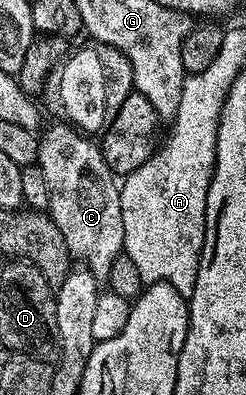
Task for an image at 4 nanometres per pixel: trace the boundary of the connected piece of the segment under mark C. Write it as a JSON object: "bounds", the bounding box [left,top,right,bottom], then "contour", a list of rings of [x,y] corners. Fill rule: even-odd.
{"bounds":[36,122,124,279],"contour":[[[58,122],[46,131],[41,131],[38,139],[38,159],[36,165],[42,169],[44,184],[48,192],[50,219],[60,228],[60,236],[64,236],[66,246],[71,255],[93,272],[95,278],[106,279],[109,268],[118,254],[123,253],[124,216],[120,208],[120,182],[112,168],[105,163],[101,145],[91,140],[83,131],[73,125]]]}

